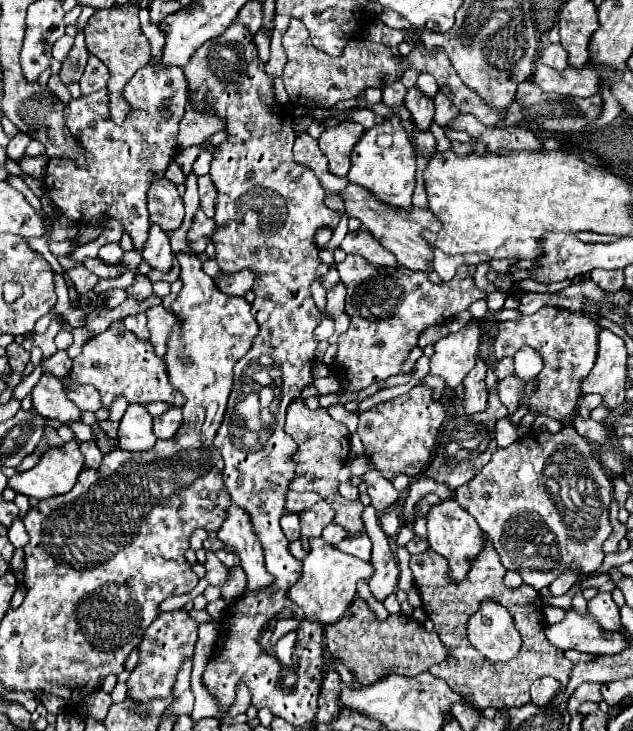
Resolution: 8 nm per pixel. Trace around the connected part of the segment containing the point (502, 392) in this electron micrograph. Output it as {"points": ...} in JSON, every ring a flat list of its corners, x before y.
{"points":[[507,377,503,381,497,383,497,391,499,391,499,399,501,403,509,409,509,415,515,413,515,409,519,407,519,391,521,391,521,381,517,377]]}

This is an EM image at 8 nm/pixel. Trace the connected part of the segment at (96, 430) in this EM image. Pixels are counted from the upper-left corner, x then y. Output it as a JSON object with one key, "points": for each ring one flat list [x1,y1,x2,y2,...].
{"points":[[93,425,93,435,95,436,95,442,100,447,100,450,103,454,114,450,118,444,118,439,110,438,99,425]]}

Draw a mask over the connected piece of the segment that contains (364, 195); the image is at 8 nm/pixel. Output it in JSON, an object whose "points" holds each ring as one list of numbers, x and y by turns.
{"points":[[347,183,347,187,341,191,341,199,345,203,345,213,349,217,359,219,361,225,369,229,371,235,375,235,375,239,379,239,379,243,383,243,383,247,387,247,395,255,399,265,405,265,407,269,413,271,431,269,431,261,433,261,431,245,421,237,423,229,431,229,431,231,441,229,439,221,435,219,435,215,431,215,431,211,419,207,411,207,411,211,395,211,395,207,387,207,387,203,379,203,379,199,375,199,365,187,359,187,357,183]]}

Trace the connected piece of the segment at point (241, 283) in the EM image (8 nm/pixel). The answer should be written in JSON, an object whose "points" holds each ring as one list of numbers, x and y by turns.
{"points":[[237,271,233,275,217,277,215,283,227,295,245,295,255,283,255,273,253,271]]}

